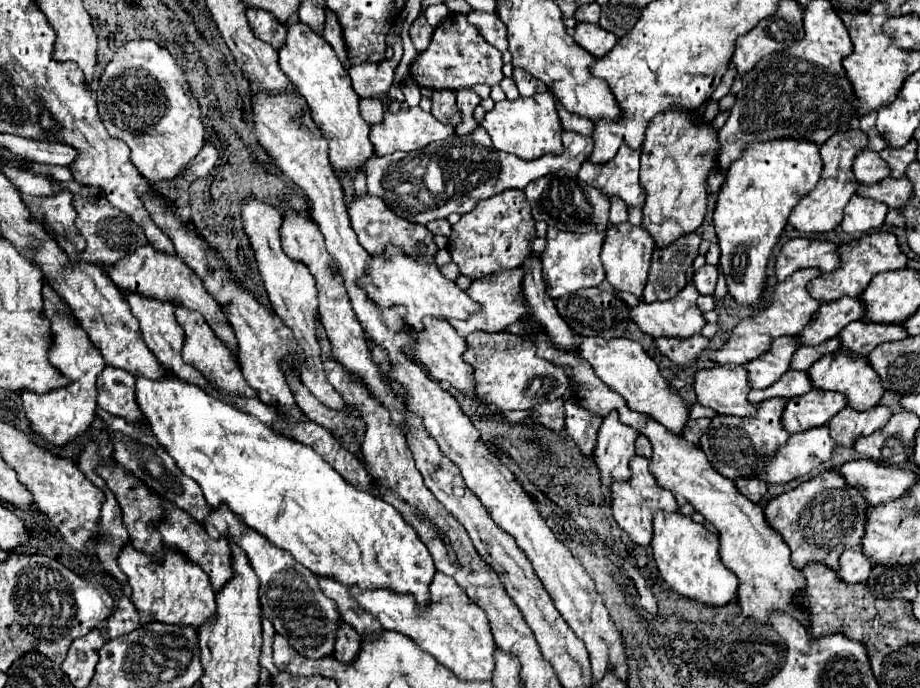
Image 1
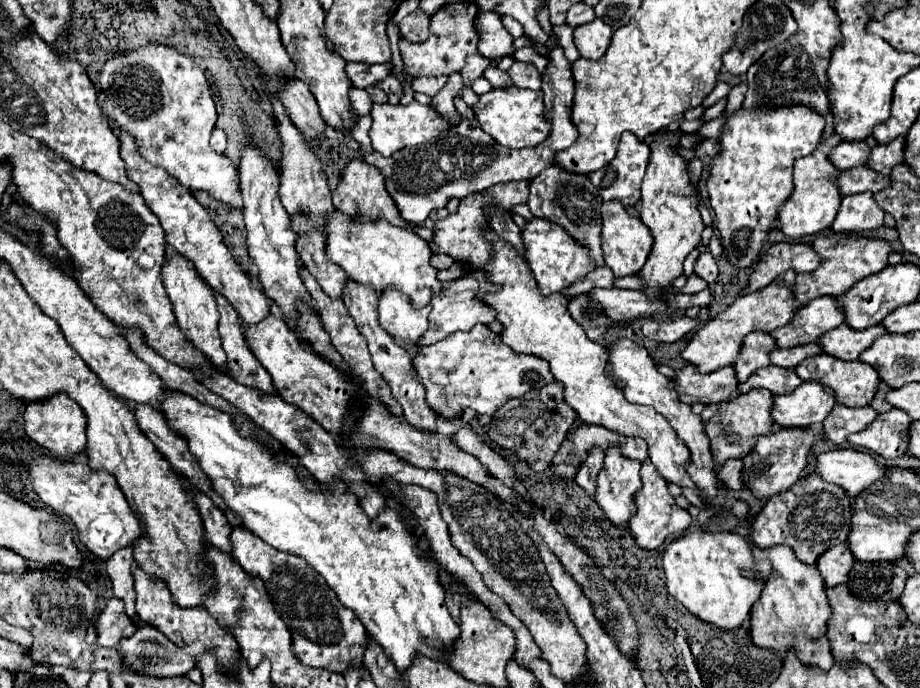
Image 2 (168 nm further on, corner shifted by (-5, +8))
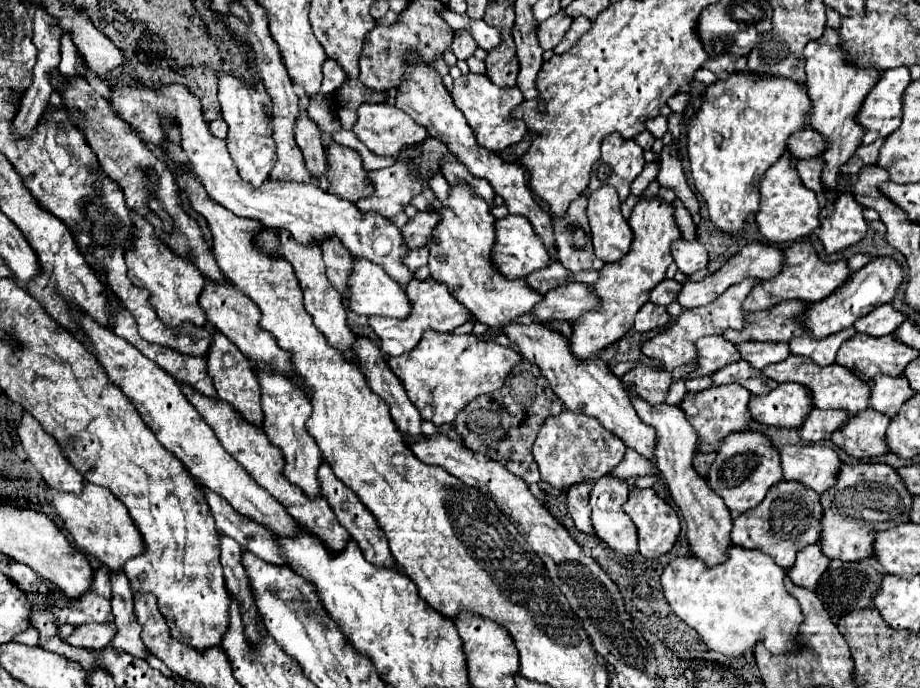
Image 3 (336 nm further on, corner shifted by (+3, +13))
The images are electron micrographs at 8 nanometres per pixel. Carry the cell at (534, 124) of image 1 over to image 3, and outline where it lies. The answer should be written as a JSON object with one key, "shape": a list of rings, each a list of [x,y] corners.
{"shape":[[[469,73],[469,75],[461,75],[459,79],[455,79],[451,97],[453,97],[457,109],[465,115],[471,129],[475,131],[477,143],[493,153],[499,153],[501,149],[517,145],[529,133],[525,121],[519,121],[519,119],[515,121],[511,117],[515,107],[519,107],[525,101],[519,87],[497,87],[495,83],[491,83],[487,79],[487,75]]]}

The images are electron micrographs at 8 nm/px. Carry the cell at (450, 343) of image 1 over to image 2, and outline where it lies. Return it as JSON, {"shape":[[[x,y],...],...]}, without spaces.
{"shape":[[[387,288],[379,294],[379,304],[377,304],[379,324],[393,338],[403,340],[407,344],[415,344],[415,340],[427,330],[429,312],[431,306],[415,308],[411,306],[411,300],[395,288]]]}

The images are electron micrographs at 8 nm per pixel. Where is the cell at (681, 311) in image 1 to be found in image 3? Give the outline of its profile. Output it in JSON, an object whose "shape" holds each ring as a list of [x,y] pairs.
{"shape":[[[569,283],[563,287],[557,287],[543,295],[543,301],[539,301],[531,315],[523,317],[523,323],[541,321],[547,323],[551,319],[577,319],[593,309],[597,309],[601,299],[595,295],[595,289],[589,283]]]}

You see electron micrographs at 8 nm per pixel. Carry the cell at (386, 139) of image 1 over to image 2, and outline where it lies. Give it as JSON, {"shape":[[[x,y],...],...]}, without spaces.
{"shape":[[[411,102],[407,106],[391,106],[391,104],[373,104],[371,108],[371,116],[373,116],[373,126],[369,130],[371,136],[371,146],[373,150],[381,152],[383,156],[391,156],[393,152],[405,148],[405,146],[417,146],[423,144],[429,138],[437,138],[443,130],[447,130],[451,124],[441,118],[437,112],[433,112],[429,106]]]}

